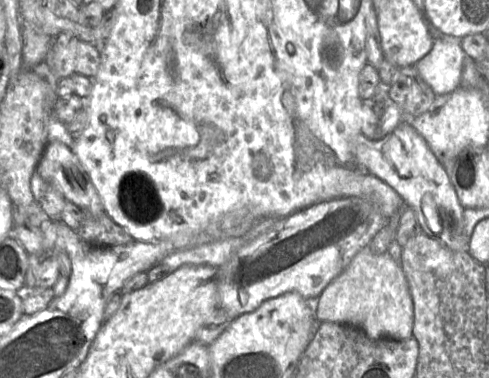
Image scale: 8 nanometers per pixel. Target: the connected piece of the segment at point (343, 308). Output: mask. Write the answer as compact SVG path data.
M370 249L358 252L348 266L321 292L314 301L314 313L319 323L335 322L361 330L372 339L406 340L412 337L414 324L413 300L402 266L391 255L374 254Z

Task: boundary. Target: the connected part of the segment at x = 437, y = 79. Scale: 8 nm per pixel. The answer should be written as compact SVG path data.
M442 36L415 67L436 96L452 93L460 87L466 58L459 38Z

